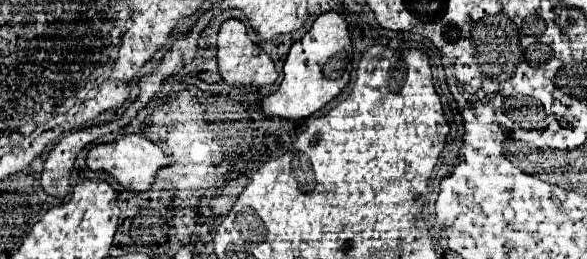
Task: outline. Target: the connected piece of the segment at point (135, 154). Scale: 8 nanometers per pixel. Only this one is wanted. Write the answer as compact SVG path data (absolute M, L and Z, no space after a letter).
M127 135L115 143L95 145L95 147L91 147L91 151L87 155L87 167L91 171L109 173L111 177L115 177L115 181L121 183L123 189L133 191L133 193L149 191L153 181L155 181L157 171L161 167L169 167L169 165L173 165L173 159L169 155L165 155L155 143L145 139L143 135Z

